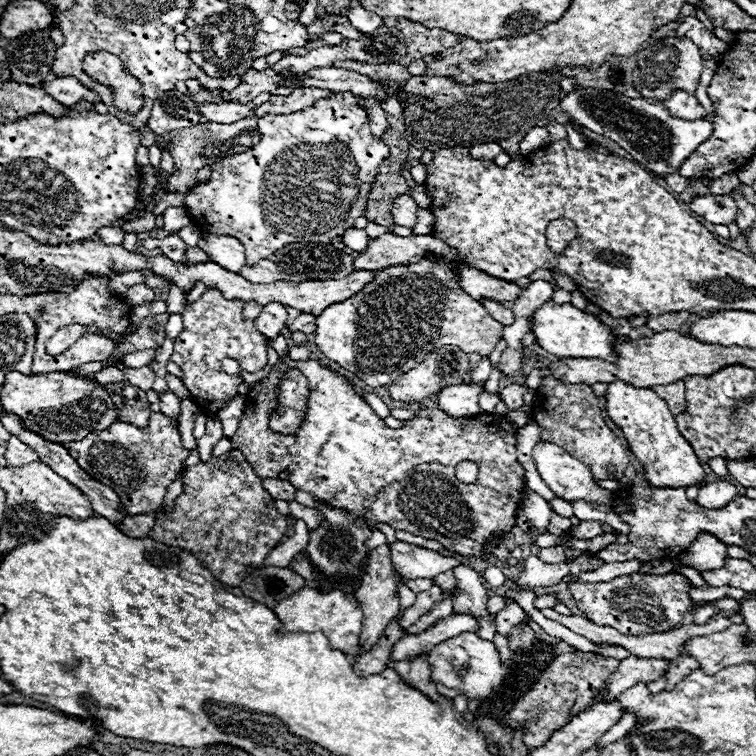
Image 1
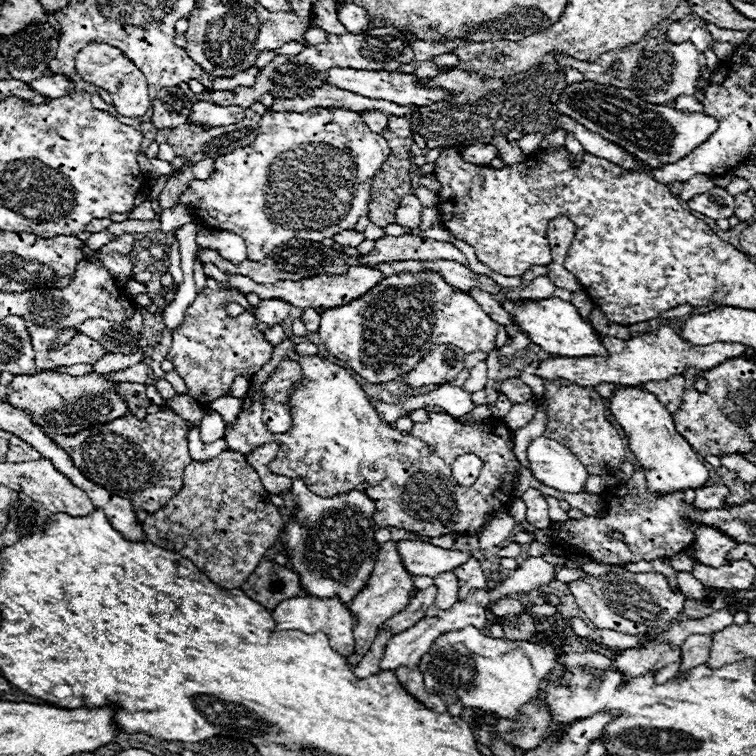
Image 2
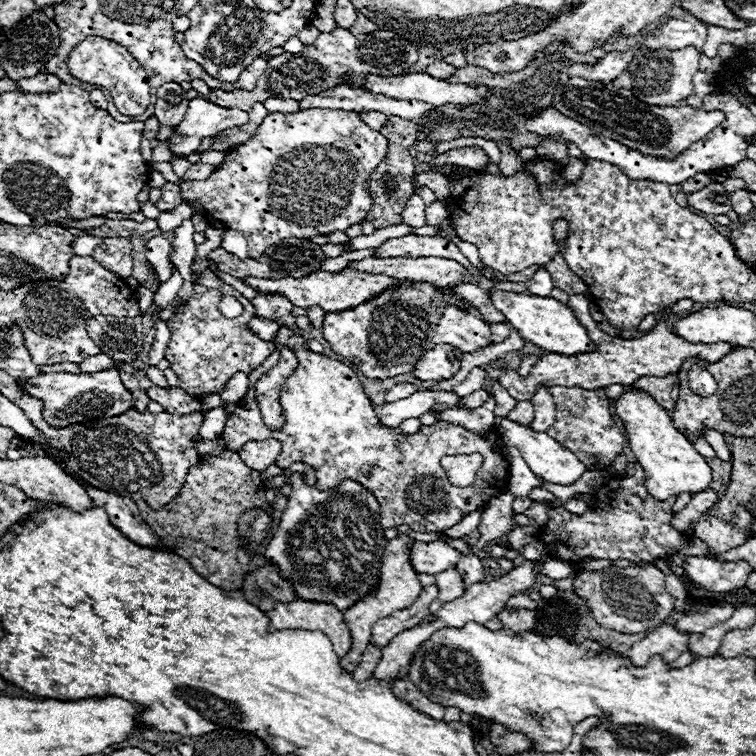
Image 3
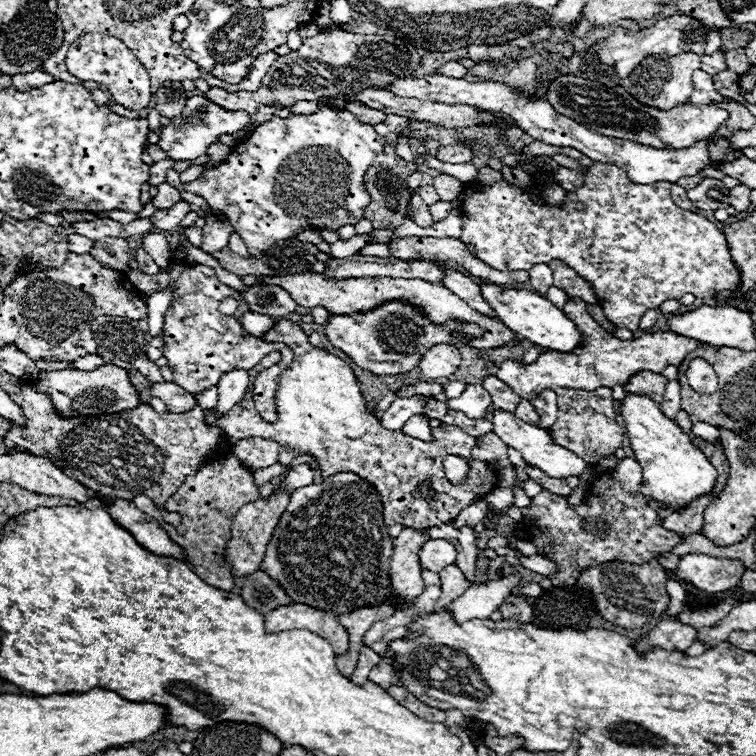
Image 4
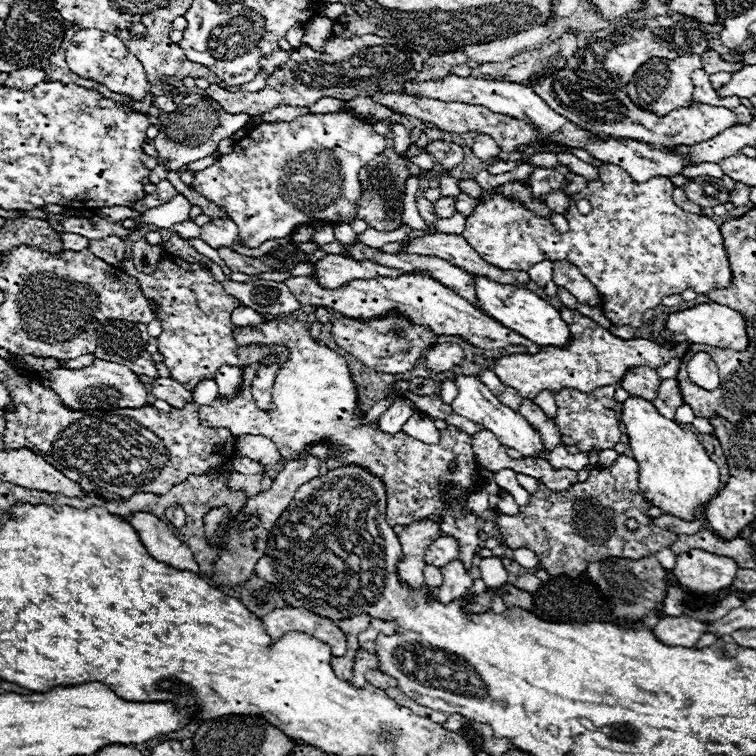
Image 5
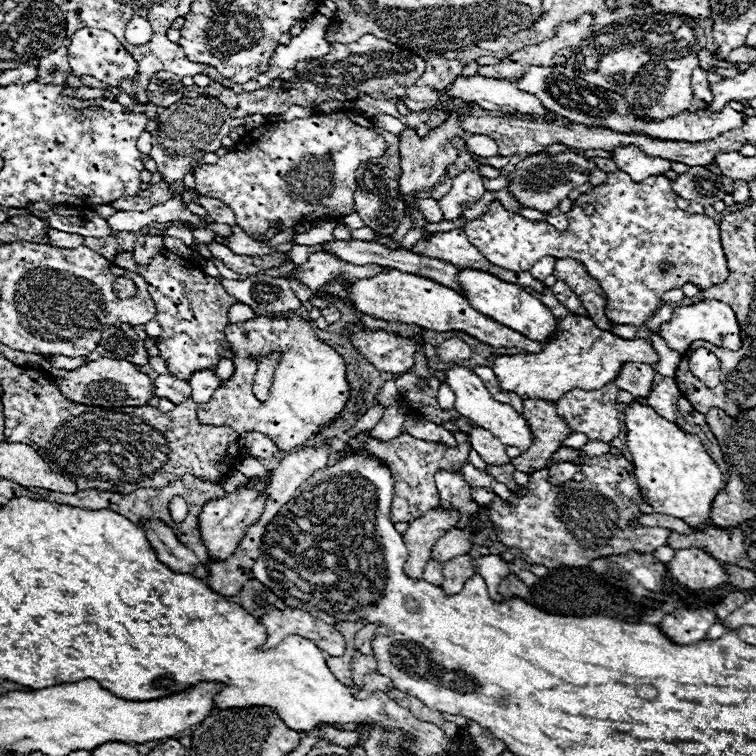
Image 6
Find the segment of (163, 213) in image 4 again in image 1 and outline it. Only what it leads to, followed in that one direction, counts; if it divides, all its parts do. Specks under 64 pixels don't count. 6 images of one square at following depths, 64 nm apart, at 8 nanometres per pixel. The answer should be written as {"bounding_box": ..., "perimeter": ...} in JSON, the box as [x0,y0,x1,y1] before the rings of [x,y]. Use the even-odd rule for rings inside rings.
{"bounding_box":[162,206,192,232],"perimeter":[[[174,206],[174,208],[168,208],[164,214],[162,214],[162,218],[164,218],[164,230],[166,232],[178,232],[180,228],[184,228],[184,226],[188,226],[192,220],[190,220],[190,216],[186,214],[186,208],[184,206]]]}

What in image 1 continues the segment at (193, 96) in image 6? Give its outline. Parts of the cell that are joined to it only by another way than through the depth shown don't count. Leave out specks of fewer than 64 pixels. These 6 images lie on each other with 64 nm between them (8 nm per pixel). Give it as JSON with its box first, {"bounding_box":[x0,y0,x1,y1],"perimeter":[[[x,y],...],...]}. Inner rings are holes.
{"bounding_box":[198,92,270,124],"perimeter":[[[262,92],[258,98],[254,98],[254,100],[248,102],[248,104],[238,104],[238,102],[200,104],[200,106],[198,106],[198,114],[204,116],[206,120],[210,120],[210,122],[232,124],[232,122],[238,122],[238,120],[246,118],[246,114],[248,114],[252,108],[256,108],[256,106],[268,102],[268,100],[270,100],[270,96],[268,96],[266,92]]]}

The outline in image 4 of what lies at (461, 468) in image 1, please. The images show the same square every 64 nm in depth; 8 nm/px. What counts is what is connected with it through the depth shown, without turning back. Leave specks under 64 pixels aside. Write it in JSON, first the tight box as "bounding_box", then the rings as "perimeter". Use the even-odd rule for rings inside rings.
{"bounding_box":[444,432,514,484],"perimeter":[[[490,432],[476,438],[476,450],[472,450],[472,458],[478,461],[492,462],[496,470],[514,468],[508,462],[507,446],[501,441],[494,441],[494,433]],[[448,456],[444,464],[446,464],[446,478],[448,478],[450,482],[459,484],[464,482],[468,477],[468,466],[466,466],[466,462],[464,462],[462,458],[458,458],[458,456]]]}

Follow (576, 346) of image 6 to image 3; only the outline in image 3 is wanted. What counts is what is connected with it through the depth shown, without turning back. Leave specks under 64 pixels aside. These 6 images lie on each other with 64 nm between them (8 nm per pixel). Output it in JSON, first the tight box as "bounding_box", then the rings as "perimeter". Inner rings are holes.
{"bounding_box":[498,294,734,400],"perimeter":[[[582,294],[570,296],[568,306],[572,308],[572,312],[576,314],[578,322],[588,330],[588,336],[592,336],[592,342],[596,344],[596,352],[584,352],[584,354],[574,354],[574,356],[564,356],[564,354],[546,354],[542,358],[538,358],[538,362],[532,366],[528,376],[520,376],[516,370],[512,368],[504,368],[498,376],[498,382],[504,384],[504,388],[512,394],[512,398],[520,400],[530,400],[536,394],[538,386],[578,386],[584,390],[596,390],[596,388],[606,388],[610,384],[624,384],[630,386],[634,384],[640,376],[658,376],[664,378],[672,372],[678,372],[680,366],[684,364],[686,358],[690,356],[700,356],[704,360],[718,362],[728,350],[732,350],[734,346],[728,346],[726,342],[718,342],[718,344],[694,344],[688,342],[680,336],[676,336],[674,332],[670,332],[666,328],[664,322],[656,324],[650,332],[646,332],[640,338],[632,338],[632,340],[622,340],[622,338],[614,338],[608,336],[606,332],[602,332],[596,322],[592,320],[588,308],[590,308],[590,300],[584,298]]]}

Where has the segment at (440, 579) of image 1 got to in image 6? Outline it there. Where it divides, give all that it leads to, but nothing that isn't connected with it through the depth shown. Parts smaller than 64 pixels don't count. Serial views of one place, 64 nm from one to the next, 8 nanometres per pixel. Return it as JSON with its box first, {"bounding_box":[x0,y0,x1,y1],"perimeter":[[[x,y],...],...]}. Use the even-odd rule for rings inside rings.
{"bounding_box":[442,554,474,594],"perimeter":[[[462,554],[456,556],[448,562],[442,564],[444,566],[444,582],[442,588],[446,594],[456,594],[462,590],[464,582],[474,574],[474,564],[472,564],[472,556],[470,554]]]}

